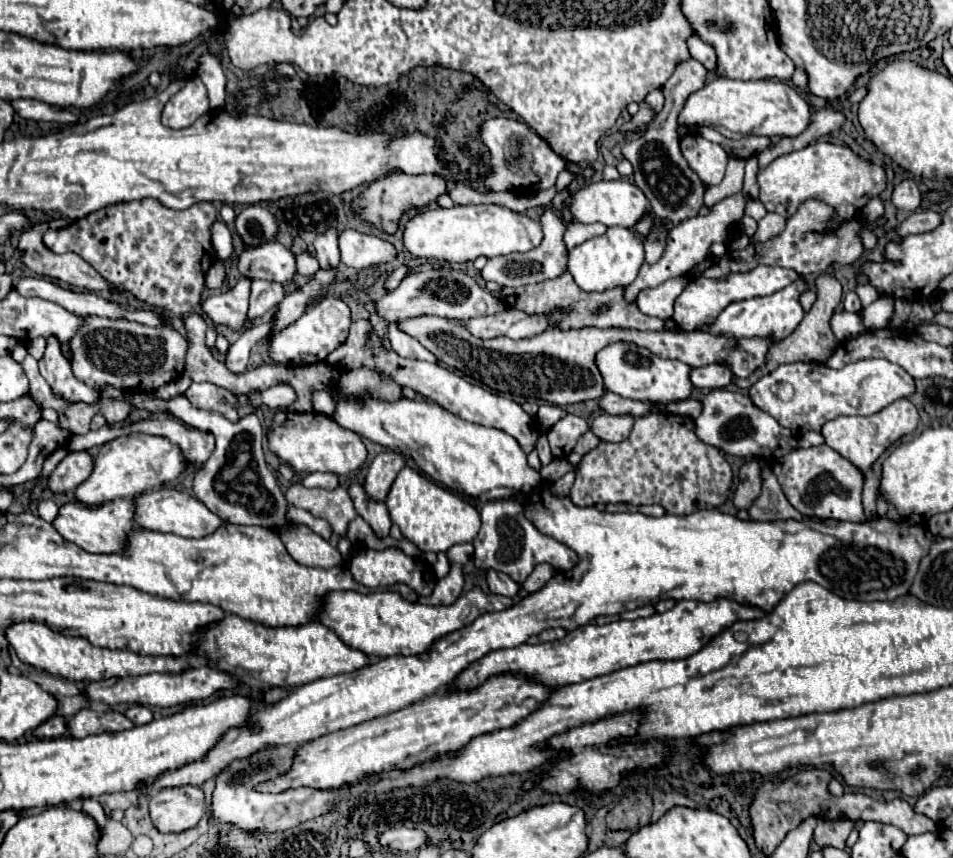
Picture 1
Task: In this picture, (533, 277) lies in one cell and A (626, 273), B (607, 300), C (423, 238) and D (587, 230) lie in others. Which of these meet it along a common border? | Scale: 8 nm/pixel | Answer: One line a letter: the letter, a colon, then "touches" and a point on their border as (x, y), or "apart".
A: touches (567, 260)
B: touches (534, 283)
C: touches (529, 249)
D: touches (564, 240)

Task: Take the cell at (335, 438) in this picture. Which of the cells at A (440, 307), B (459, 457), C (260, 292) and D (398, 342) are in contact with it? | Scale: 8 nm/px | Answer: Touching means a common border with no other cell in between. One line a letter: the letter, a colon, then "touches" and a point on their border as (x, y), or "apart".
A: apart
B: touches (344, 427)
C: apart
D: apart

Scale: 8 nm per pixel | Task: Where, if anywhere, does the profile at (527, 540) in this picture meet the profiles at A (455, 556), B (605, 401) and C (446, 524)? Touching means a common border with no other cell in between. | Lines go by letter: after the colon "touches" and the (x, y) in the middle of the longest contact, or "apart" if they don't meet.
A: touches (473, 550)
B: apart
C: touches (480, 525)

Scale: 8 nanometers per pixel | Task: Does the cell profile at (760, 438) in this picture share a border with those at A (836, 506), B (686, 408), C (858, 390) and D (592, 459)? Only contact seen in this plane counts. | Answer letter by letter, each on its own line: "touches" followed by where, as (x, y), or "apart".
A: touches (784, 454)
B: touches (701, 410)
C: touches (770, 415)
D: touches (704, 441)

